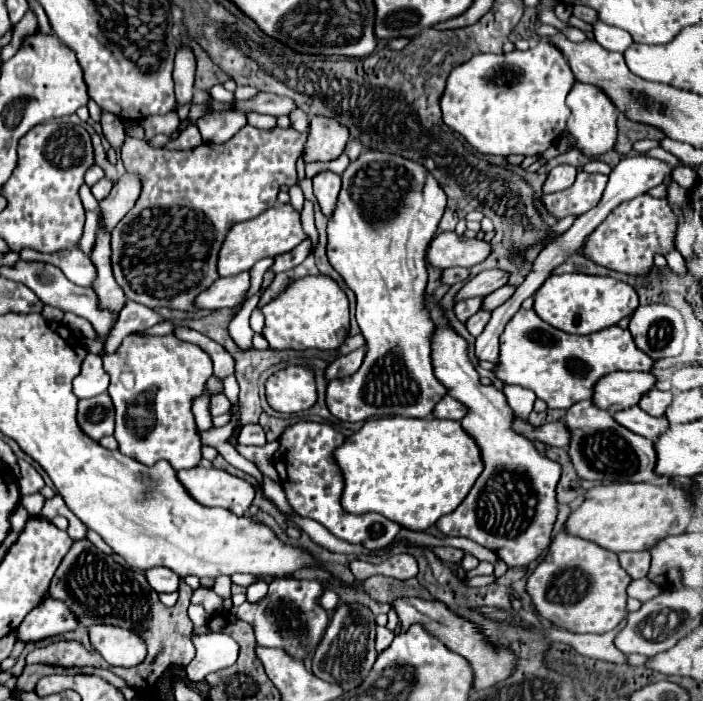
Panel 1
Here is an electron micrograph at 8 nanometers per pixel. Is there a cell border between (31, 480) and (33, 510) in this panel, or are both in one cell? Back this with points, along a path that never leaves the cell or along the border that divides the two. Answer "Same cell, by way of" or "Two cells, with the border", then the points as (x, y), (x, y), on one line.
Two cells, with the border (21, 497), (28, 496), (34, 493), (41, 493)

